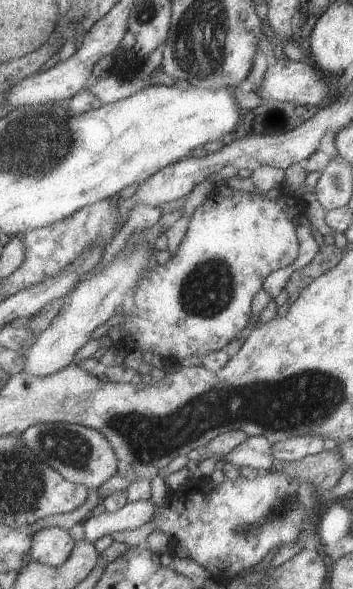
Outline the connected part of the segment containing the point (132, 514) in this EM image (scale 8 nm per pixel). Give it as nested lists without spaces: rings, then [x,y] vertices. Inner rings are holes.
[[[150,500],[130,502],[123,510],[116,513],[106,511],[84,522],[87,540],[97,544],[106,536],[141,528],[152,522],[156,514],[156,506]]]

